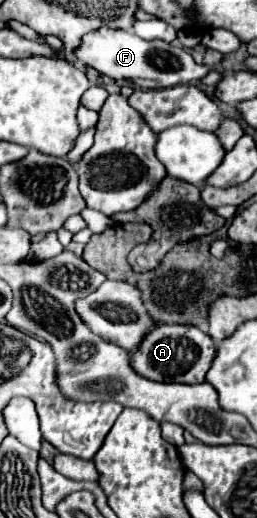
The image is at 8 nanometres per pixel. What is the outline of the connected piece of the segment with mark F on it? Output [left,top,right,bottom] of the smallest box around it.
[77,28,211,88]

